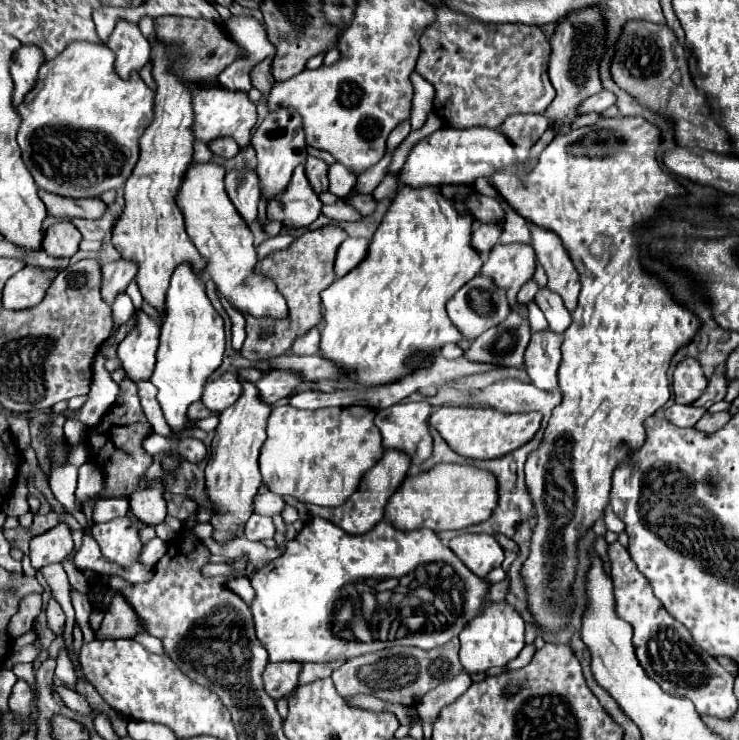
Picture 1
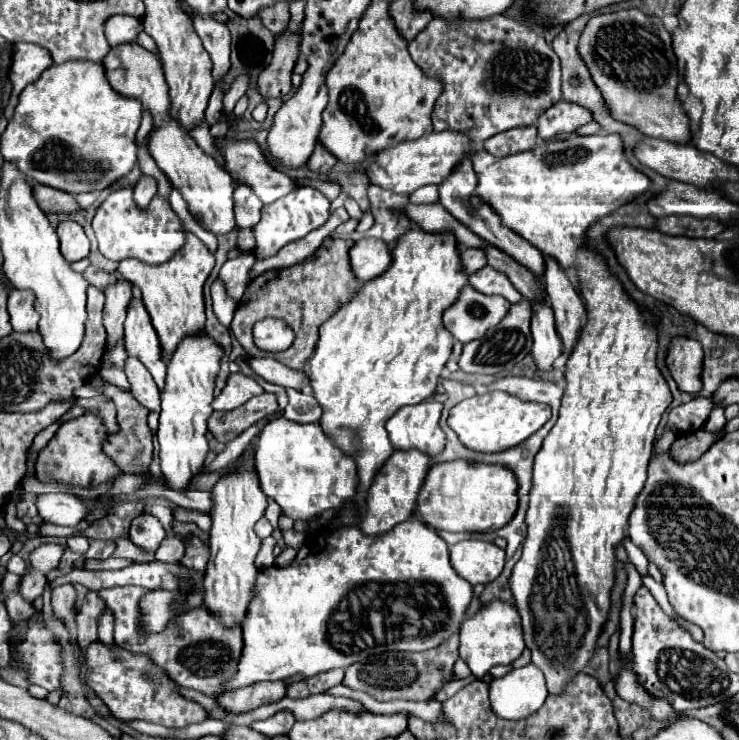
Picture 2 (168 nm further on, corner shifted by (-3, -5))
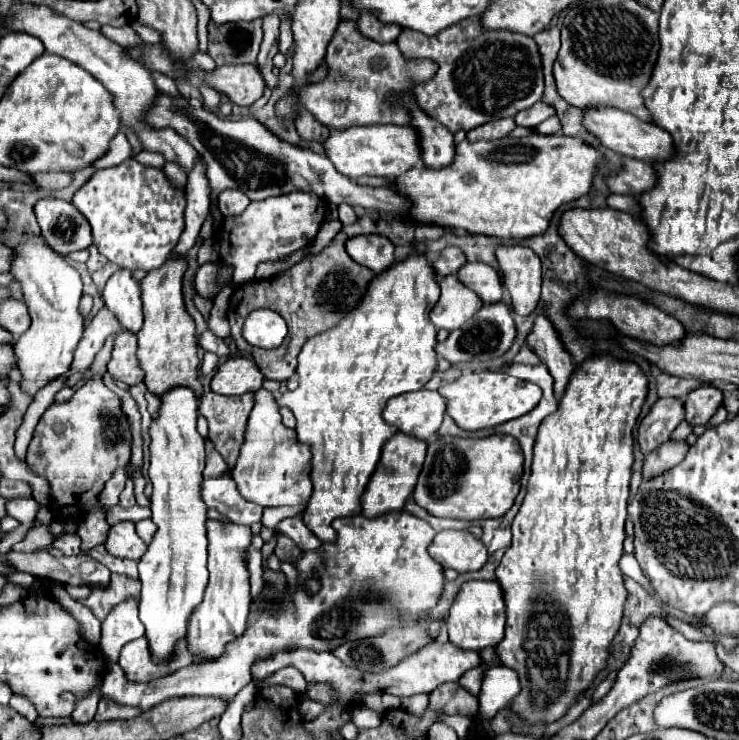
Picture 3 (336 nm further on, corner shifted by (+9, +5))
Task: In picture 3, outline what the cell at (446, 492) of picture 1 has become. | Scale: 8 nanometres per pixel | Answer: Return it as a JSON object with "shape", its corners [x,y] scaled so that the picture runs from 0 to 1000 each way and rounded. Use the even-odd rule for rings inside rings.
{"shape":[[[666,586],[660,592],[601,589],[579,603],[576,624],[568,638],[560,678],[595,700],[677,700],[696,681],[704,665],[709,616],[698,592]]]}

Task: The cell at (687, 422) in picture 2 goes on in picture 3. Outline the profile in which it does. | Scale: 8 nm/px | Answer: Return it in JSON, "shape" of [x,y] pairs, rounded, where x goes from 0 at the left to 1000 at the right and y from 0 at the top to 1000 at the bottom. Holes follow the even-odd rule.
{"shape":[[[893,538],[863,576],[863,603],[869,614],[899,600],[912,578],[926,568],[926,549],[915,538]]]}

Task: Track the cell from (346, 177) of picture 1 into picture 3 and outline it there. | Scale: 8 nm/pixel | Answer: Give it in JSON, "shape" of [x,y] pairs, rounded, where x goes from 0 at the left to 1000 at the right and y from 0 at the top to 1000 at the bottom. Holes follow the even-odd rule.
{"shape":[[[463,276],[463,278],[457,278],[457,297],[460,297],[465,305],[471,305],[471,303],[479,303],[479,300],[484,297],[484,292],[482,292],[482,286],[476,284],[476,278]]]}

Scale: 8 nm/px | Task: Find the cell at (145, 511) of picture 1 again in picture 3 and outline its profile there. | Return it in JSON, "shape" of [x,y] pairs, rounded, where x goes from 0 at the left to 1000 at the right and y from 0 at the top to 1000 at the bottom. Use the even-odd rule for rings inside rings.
{"shape":[[[162,705],[162,708],[152,711],[146,719],[143,743],[157,754],[189,757],[195,751],[198,741],[200,738],[184,722],[184,714],[179,705]]]}

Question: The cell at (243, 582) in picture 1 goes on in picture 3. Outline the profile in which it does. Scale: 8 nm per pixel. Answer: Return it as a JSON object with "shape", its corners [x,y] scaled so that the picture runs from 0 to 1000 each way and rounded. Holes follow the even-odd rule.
{"shape":[[[173,808],[154,819],[154,824],[143,832],[138,841],[138,862],[135,876],[146,897],[152,892],[160,895],[160,884],[168,870],[189,862],[195,857],[195,846],[187,835],[187,814],[181,808]]]}

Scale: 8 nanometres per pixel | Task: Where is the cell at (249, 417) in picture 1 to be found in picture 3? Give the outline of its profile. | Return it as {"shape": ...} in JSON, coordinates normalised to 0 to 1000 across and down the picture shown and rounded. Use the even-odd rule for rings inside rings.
{"shape":[[[281,703],[281,770],[284,770],[284,786],[276,803],[273,816],[263,824],[260,835],[257,835],[257,846],[254,846],[254,881],[260,884],[260,895],[281,895],[281,892],[292,892],[303,884],[306,870],[311,870],[314,865],[325,862],[330,857],[333,849],[333,832],[338,824],[338,776],[333,768],[333,751],[336,751],[336,738],[338,738],[338,727],[341,719],[333,711],[319,711],[319,708],[303,708],[295,703]]]}

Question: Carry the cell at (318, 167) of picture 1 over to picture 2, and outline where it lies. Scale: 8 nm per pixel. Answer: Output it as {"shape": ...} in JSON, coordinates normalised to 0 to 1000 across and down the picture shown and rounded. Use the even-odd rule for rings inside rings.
{"shape":[[[428,195],[419,216],[417,216],[417,230],[428,232],[428,235],[447,235],[447,230],[452,227],[457,216],[436,197],[436,195]]]}

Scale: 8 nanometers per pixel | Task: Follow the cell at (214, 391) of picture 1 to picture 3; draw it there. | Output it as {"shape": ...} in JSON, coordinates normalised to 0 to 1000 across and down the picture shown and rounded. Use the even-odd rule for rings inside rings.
{"shape":[[[309,484],[303,492],[295,495],[284,524],[292,532],[303,535],[317,535],[317,532],[333,532],[333,530],[346,530],[355,524],[357,505],[352,497],[346,497],[344,486],[336,484]]]}

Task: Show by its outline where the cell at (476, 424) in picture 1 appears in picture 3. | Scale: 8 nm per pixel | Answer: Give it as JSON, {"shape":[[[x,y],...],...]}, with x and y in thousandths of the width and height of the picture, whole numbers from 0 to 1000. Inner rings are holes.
{"shape":[[[636,503],[625,505],[614,516],[598,519],[593,530],[606,538],[606,559],[614,565],[614,570],[628,581],[650,581],[674,576],[679,570],[687,570],[693,565],[701,565],[712,557],[717,557],[733,538],[733,527],[720,519],[701,514],[696,508],[687,508],[682,503]]]}

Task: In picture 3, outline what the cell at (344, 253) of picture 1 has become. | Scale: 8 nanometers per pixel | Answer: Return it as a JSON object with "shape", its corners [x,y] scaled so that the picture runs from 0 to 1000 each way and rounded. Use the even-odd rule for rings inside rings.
{"shape":[[[514,316],[479,319],[468,327],[468,338],[476,351],[509,370],[517,370],[533,357],[533,330]]]}

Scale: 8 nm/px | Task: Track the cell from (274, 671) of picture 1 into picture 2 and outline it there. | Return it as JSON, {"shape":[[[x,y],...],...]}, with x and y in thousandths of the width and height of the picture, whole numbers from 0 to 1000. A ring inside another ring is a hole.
{"shape":[[[384,919],[382,922],[349,922],[346,927],[314,932],[314,938],[300,941],[295,951],[311,962],[338,962],[349,954],[382,946],[387,941],[387,930],[390,924]]]}

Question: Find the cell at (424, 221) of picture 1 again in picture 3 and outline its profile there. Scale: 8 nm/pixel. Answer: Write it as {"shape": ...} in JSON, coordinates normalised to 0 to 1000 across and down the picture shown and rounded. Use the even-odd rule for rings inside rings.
{"shape":[[[560,338],[547,354],[536,354],[528,365],[512,370],[512,373],[501,381],[498,395],[495,395],[493,403],[484,408],[484,414],[482,414],[476,422],[471,422],[471,424],[460,432],[457,441],[452,441],[449,446],[444,446],[444,449],[438,449],[438,451],[430,451],[430,454],[419,457],[419,459],[411,465],[409,476],[403,478],[406,522],[403,522],[398,530],[382,532],[382,535],[373,541],[378,550],[390,550],[398,557],[398,562],[403,565],[403,573],[401,573],[401,592],[403,592],[406,600],[417,600],[417,603],[419,603],[419,611],[422,611],[419,646],[422,646],[425,662],[422,662],[419,678],[414,681],[414,686],[411,686],[411,692],[409,692],[409,703],[411,703],[414,714],[417,714],[425,724],[430,724],[436,732],[455,732],[455,716],[449,714],[449,703],[465,700],[465,697],[482,697],[482,695],[490,692],[487,670],[490,670],[490,665],[493,665],[493,659],[495,659],[495,654],[498,654],[503,638],[509,635],[509,627],[512,627],[512,622],[514,622],[514,608],[517,608],[520,597],[522,597],[528,589],[533,589],[533,586],[539,584],[536,576],[520,570],[520,565],[517,565],[517,554],[520,554],[522,543],[525,543],[528,538],[539,535],[539,532],[552,530],[552,527],[568,527],[568,524],[574,524],[574,519],[585,511],[585,505],[587,505],[587,500],[590,500],[590,476],[587,476],[590,443],[587,443],[587,438],[582,435],[579,424],[582,424],[582,419],[587,416],[587,411],[590,411],[593,403],[595,403],[595,386],[593,386],[593,381],[590,381],[590,370],[587,370],[587,365],[582,362],[582,357],[576,354],[574,343],[566,343],[566,341]]]}

